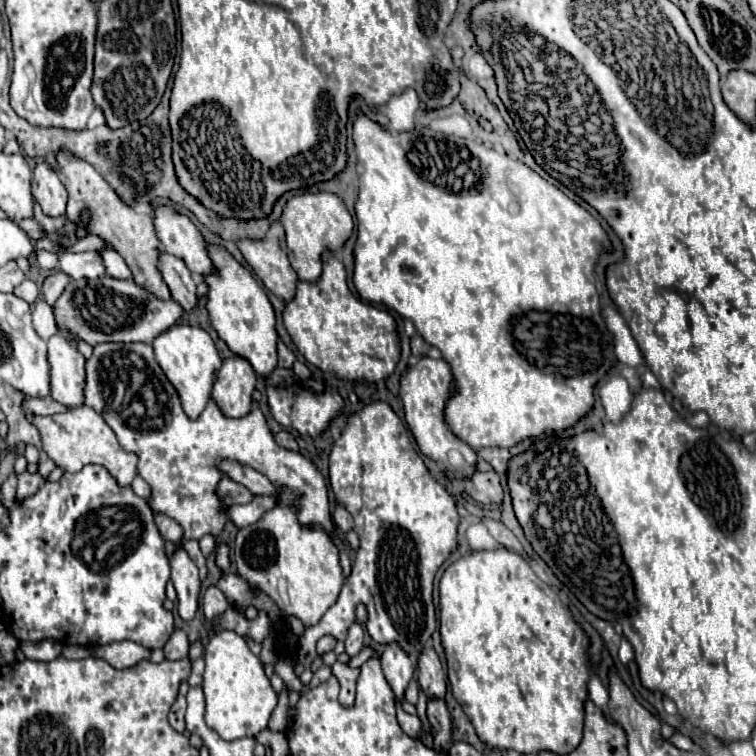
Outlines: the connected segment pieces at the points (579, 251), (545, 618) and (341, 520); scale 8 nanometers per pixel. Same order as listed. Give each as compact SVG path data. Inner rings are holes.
M359 117L353 125L353 141L355 141L359 161L365 167L365 173L361 175L359 199L355 203L357 243L355 243L353 283L363 301L383 303L387 309L393 309L401 317L411 319L415 329L421 333L421 337L429 345L437 347L443 353L443 359L451 365L457 383L457 395L447 401L447 409L445 409L445 419L451 431L457 437L461 437L465 443L469 443L473 449L483 449L483 447L515 447L526 439L541 438L549 431L554 433L575 427L579 419L583 419L589 411L593 411L595 385L601 379L605 379L605 375L617 363L617 355L613 353L613 335L605 327L599 293L595 289L595 265L603 253L613 251L611 239L601 227L601 223L595 217L591 217L581 205L571 201L555 185L539 177L525 163L513 161L505 153L485 149L475 141L465 141L465 147L471 151L473 157L481 161L485 179L479 187L471 187L471 189L465 189L463 185L465 179L455 173L453 157L459 155L457 147L463 147L463 143L457 143L457 137L447 137L429 127L421 131L403 131L399 135L389 135L387 129L379 127L371 119Z
M499 549L499 551L473 551L467 557L461 557L459 561L455 561L453 565L449 565L441 577L439 583L439 631L441 631L441 639L443 639L443 649L447 655L447 675L449 675L449 683L451 683L451 691L455 695L455 699L459 701L459 705L463 707L463 711L467 713L467 717L471 719L479 739L483 743L487 743L489 747L507 751L507 749L515 749L523 755L529 753L541 753L541 751L551 751L557 755L569 755L573 749L577 749L577 745L581 743L583 737L583 721L585 721L585 701L587 701L587 685L591 679L589 673L589 637L587 633L579 627L579 623L573 619L571 611L561 603L559 595L547 585L543 583L533 569L529 567L529 563L507 549Z
M337 505L335 511L333 511L333 519L335 519L335 525L347 533L351 527L353 527L353 515L343 507L343 505Z

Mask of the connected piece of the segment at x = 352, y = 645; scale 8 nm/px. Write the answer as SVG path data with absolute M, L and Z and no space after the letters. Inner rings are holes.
M353 623L349 633L347 633L347 639L345 639L345 653L349 657L353 657L361 649L363 649L363 627L359 623Z

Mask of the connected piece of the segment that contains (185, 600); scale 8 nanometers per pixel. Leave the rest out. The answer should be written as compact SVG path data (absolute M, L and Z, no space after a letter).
M185 549L175 551L171 563L171 581L177 591L177 611L183 621L191 621L199 609L201 579L197 565L189 559Z

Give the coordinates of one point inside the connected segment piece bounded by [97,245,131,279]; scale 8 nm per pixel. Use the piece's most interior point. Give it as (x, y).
(115, 267)

